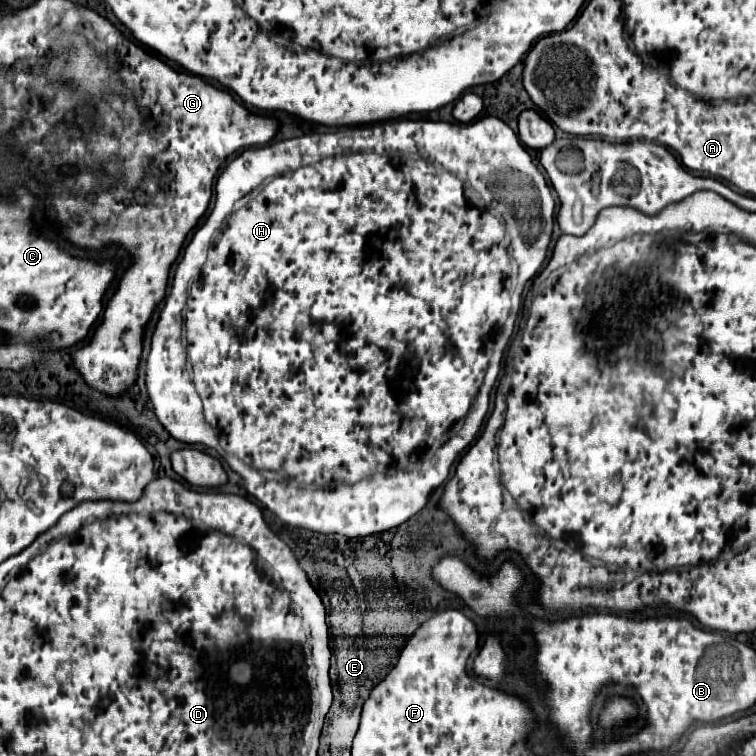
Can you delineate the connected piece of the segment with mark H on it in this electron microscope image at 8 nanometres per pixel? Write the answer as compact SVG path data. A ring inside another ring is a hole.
M484 116L470 124L403 118L399 122L390 120L364 128L344 128L334 134L308 134L244 150L220 174L210 218L186 246L174 274L172 290L160 308L160 320L146 360L146 386L158 420L176 440L218 450L224 462L244 478L246 491L286 524L322 534L344 534L348 538L368 536L404 524L420 512L428 502L428 496L444 484L452 462L480 430L488 412L486 390L492 390L492 384L497 381L506 347L521 312L525 287L517 288L518 272L530 280L542 268L552 236L554 210L556 202L546 178L522 148L517 133L496 116ZM184 316L186 348L182 346ZM433 447L438 450L432 458L424 460L426 450Z

